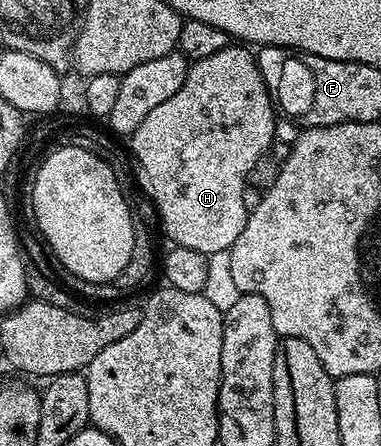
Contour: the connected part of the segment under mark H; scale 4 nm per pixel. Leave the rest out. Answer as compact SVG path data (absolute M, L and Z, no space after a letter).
M229 43L227 48L218 50L218 54L210 54L210 58L193 60L189 63L186 82L174 93L167 102L162 102L147 116L134 130L130 138L132 144L132 156L140 163L140 172L144 177L140 180L140 188L152 199L156 212L160 215L160 224L164 227L166 235L172 239L171 243L178 248L198 250L205 256L213 256L215 252L226 252L232 247L232 243L242 234L242 226L246 226L250 211L249 201L244 201L244 187L248 184L248 175L256 168L256 163L268 152L272 139L276 136L277 109L274 107L272 95L268 92L266 82L260 73L260 67L256 61L256 52L251 47L241 46L239 43Z

